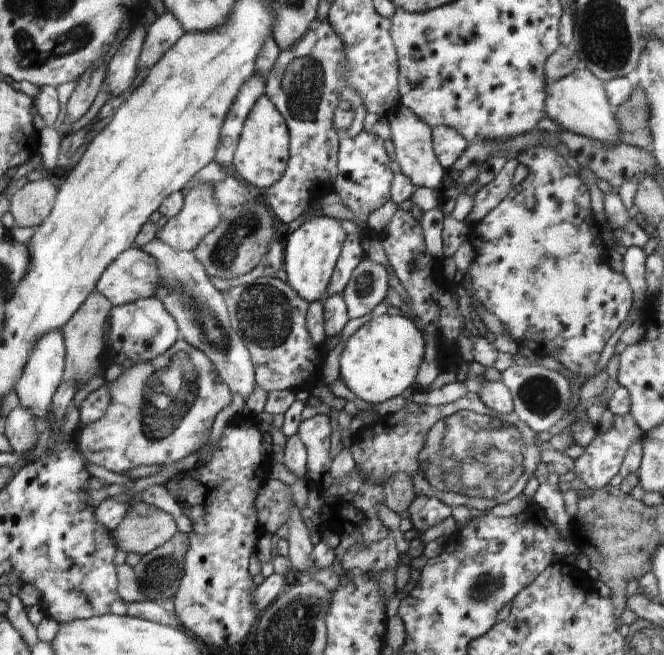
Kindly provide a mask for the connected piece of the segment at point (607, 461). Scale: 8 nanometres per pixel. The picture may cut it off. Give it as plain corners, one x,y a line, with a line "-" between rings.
633,414
615,416
614,426
608,432
596,432
594,439
584,448
584,454
575,460
573,472
576,478
580,478
592,490
604,488
620,472
630,446
643,439
643,436
644,432

